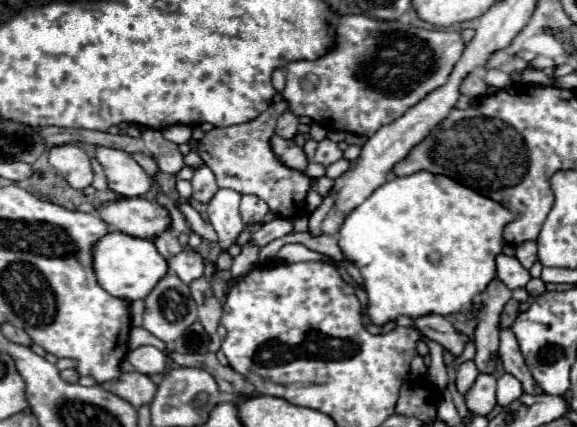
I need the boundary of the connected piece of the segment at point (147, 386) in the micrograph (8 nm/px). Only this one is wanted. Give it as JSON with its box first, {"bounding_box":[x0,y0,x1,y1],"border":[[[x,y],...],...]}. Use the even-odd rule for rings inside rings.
{"bounding_box":[102,371,158,409],"border":[[[138,371],[122,373],[118,379],[102,383],[102,387],[106,391],[122,397],[124,401],[134,405],[136,409],[142,405],[150,405],[156,395],[156,389],[158,389],[156,383],[148,375],[142,375]]]}

